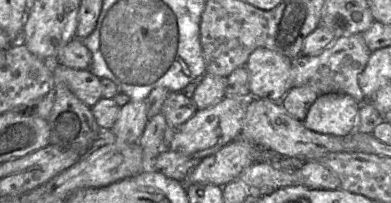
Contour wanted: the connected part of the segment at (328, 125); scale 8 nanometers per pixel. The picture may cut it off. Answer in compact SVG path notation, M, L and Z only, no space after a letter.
M322 94L310 106L303 124L317 133L347 136L356 130L360 106L347 94Z

